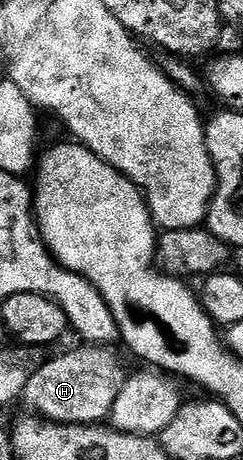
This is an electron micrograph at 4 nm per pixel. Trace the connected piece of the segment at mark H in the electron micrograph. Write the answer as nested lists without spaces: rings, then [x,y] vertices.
[[[80,345],[74,351],[66,355],[57,355],[46,358],[40,367],[30,374],[23,403],[30,407],[30,412],[36,413],[40,418],[47,419],[51,423],[62,425],[97,425],[108,420],[113,414],[115,397],[123,389],[127,378],[127,371],[121,368],[121,363],[112,355],[110,348],[105,345]]]

